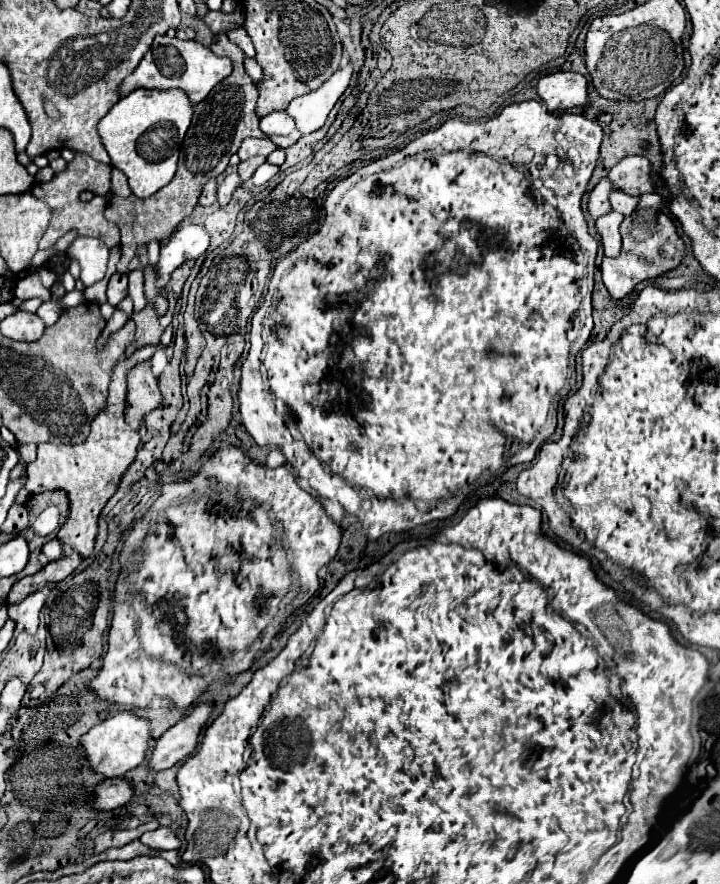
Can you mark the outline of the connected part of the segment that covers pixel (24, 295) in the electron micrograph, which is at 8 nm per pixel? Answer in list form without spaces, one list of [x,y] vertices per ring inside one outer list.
[[[38,276],[38,284],[21,284],[22,286],[14,286],[14,296],[20,298],[20,300],[28,300],[28,298],[40,298],[42,302],[48,302],[52,300],[50,296],[50,290],[42,288]]]

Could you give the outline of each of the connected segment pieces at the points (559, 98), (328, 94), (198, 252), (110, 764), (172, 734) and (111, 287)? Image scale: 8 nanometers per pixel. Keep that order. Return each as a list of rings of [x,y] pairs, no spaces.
[[[554,72],[542,76],[536,90],[552,114],[562,114],[576,106],[590,106],[588,82],[578,72]]]
[[[352,62],[338,68],[320,88],[310,94],[298,96],[290,102],[286,112],[296,120],[296,130],[300,134],[310,134],[324,126],[330,110],[344,94],[352,78]]]
[[[180,224],[172,238],[164,242],[160,248],[160,260],[156,264],[156,270],[160,276],[172,274],[182,262],[198,258],[206,252],[210,246],[210,234],[204,224]]]
[[[118,712],[98,726],[94,726],[86,736],[82,736],[82,746],[86,750],[86,756],[92,762],[92,768],[104,774],[106,778],[122,776],[128,770],[140,766],[146,758],[148,752],[148,742],[150,742],[150,722],[136,712]]]
[[[216,700],[200,702],[194,706],[194,710],[188,716],[182,718],[182,722],[166,730],[156,742],[152,758],[148,760],[148,766],[152,770],[166,770],[182,762],[188,754],[192,754],[198,742],[198,734],[206,724],[206,720],[210,718],[214,706],[216,706]]]
[[[116,272],[108,282],[108,292],[106,292],[108,304],[116,306],[120,300],[124,300],[126,298],[126,288],[128,288],[128,276]]]

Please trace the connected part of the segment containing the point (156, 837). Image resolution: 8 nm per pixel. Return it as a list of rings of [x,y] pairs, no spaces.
[[[158,828],[158,830],[146,832],[146,834],[142,834],[140,842],[150,848],[156,848],[156,850],[180,850],[180,840],[178,840],[176,832],[170,828]]]

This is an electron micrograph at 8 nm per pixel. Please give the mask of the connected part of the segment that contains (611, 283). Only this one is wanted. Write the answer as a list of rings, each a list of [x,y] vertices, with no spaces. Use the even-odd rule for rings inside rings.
[[[642,194],[640,196],[640,204],[636,206],[634,214],[630,214],[628,218],[624,218],[620,232],[622,232],[622,252],[618,258],[608,258],[604,256],[602,260],[602,280],[610,292],[612,298],[624,298],[630,290],[634,290],[636,284],[644,282],[644,280],[652,280],[658,276],[664,276],[666,272],[678,268],[686,256],[686,244],[678,234],[678,228],[674,224],[674,220],[668,214],[666,208],[666,198],[662,198],[660,194]],[[666,242],[672,242],[678,252],[672,260],[666,260],[662,256],[662,246]]]

